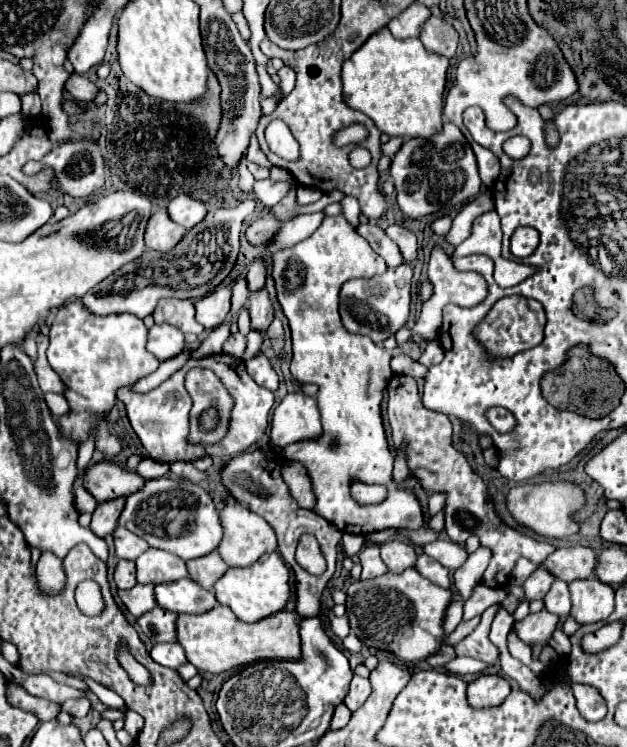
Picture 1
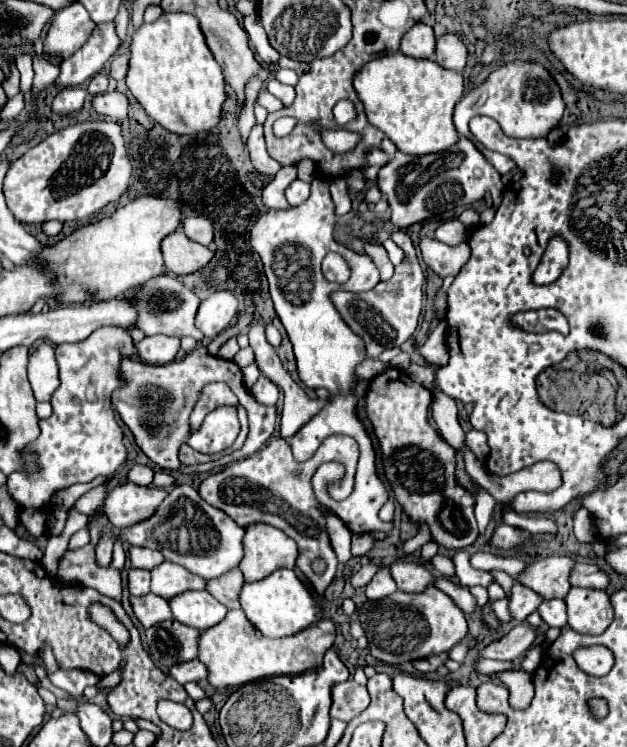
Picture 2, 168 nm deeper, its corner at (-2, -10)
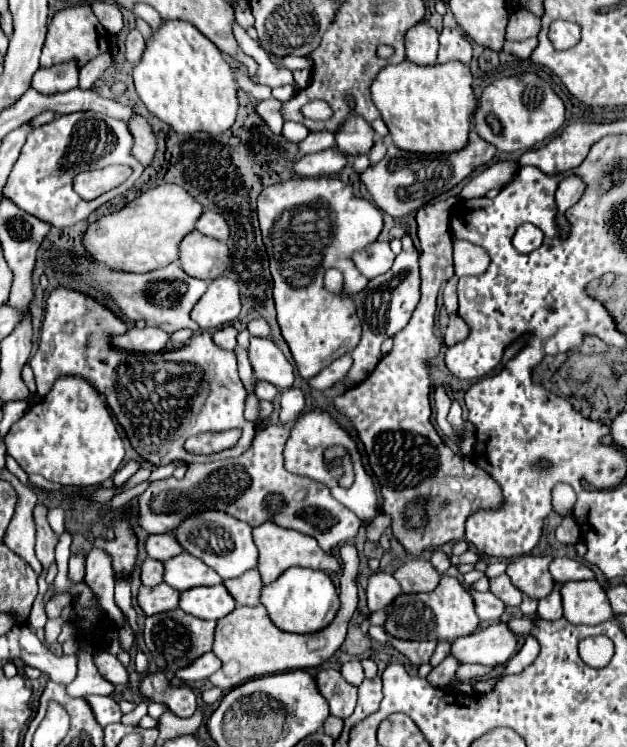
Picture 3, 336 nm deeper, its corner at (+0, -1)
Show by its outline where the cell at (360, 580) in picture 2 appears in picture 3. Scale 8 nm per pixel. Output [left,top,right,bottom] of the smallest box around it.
[252,521,341,583]

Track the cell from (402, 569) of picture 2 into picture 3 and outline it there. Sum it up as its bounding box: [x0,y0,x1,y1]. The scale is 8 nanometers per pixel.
[394,557,440,593]

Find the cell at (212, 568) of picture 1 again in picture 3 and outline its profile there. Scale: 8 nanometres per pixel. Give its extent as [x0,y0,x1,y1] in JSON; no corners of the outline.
[222,569,262,605]

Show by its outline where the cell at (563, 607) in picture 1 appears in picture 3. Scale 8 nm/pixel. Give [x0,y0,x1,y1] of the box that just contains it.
[538,591,562,619]

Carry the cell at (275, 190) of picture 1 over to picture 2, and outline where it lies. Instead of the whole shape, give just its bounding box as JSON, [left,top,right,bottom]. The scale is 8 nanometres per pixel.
[286,178,310,206]

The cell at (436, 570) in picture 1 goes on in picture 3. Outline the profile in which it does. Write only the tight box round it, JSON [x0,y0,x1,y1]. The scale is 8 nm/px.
[468,587,506,621]

